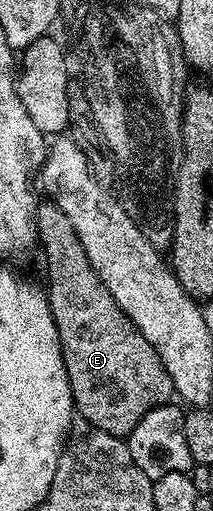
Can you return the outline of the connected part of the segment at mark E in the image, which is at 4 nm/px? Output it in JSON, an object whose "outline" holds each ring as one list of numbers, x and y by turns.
{"outline":[[41,200,37,203,37,240,39,250,45,253,45,270,49,273,49,307,53,313,55,328,59,332,59,344,76,413,80,417,82,414,90,422,88,425,92,429,102,430,116,438,128,439,135,424,139,424,139,420,143,420,143,416,147,416,151,408,164,406,174,397,171,376,167,376,167,368,163,368,159,352,155,352,155,348,147,344,143,332,139,332,139,328,135,328,123,308,115,304,103,280,99,280,95,268,91,268,87,252,83,252,83,244,79,244,79,236,75,236,71,220,67,220,67,212,63,212,63,208,59,208,52,200]]}

